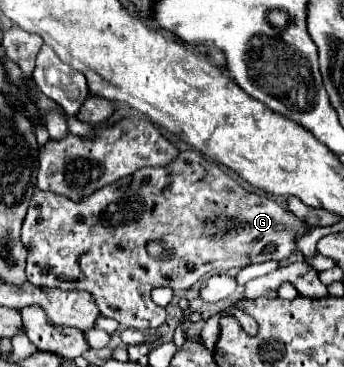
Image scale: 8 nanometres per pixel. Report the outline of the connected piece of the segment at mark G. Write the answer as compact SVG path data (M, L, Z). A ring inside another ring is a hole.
M188 150L188 152L180 152L170 164L166 166L158 166L158 168L140 168L134 174L120 178L114 184L108 184L100 190L96 190L92 196L84 198L82 202L70 202L64 196L58 196L54 192L42 192L36 190L30 206L28 206L28 214L26 220L22 224L22 242L28 246L28 266L26 266L26 276L28 282L32 282L34 286L54 286L60 290L86 290L94 296L102 316L106 318L114 318L118 320L122 326L126 328L134 328L134 330L150 330L150 328L158 328L160 324L164 324L166 320L166 309L162 306L156 306L150 298L150 292L158 286L176 286L176 288L186 288L196 284L198 280L202 280L206 274L230 274L236 272L248 264L256 264L256 262L266 262L266 260L286 260L294 250L296 250L296 242L298 238L302 238L308 230L312 230L312 226L306 226L306 222L302 222L300 218L294 218L294 214L290 214L290 210L280 208L274 200L270 200L266 194L256 194L256 192L248 192L244 190L234 178L230 178L220 166L216 166L212 160L208 160L206 156L202 156L198 150ZM150 242L162 242L164 248L164 256L162 258L154 258L148 254L146 246Z

